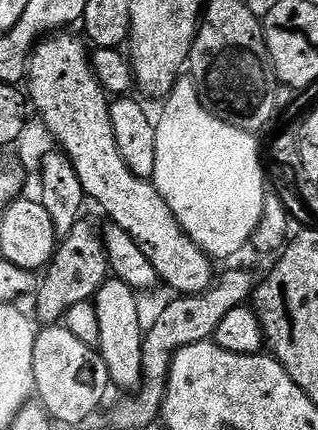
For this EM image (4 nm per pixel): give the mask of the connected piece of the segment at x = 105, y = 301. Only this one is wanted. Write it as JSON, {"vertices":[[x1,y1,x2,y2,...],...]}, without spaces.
{"vertices":[[108,278,96,292,94,303,98,310,98,351,108,367,108,378,120,388,139,389,142,377,142,346,145,329,140,328,140,304,135,288,126,282]]}

